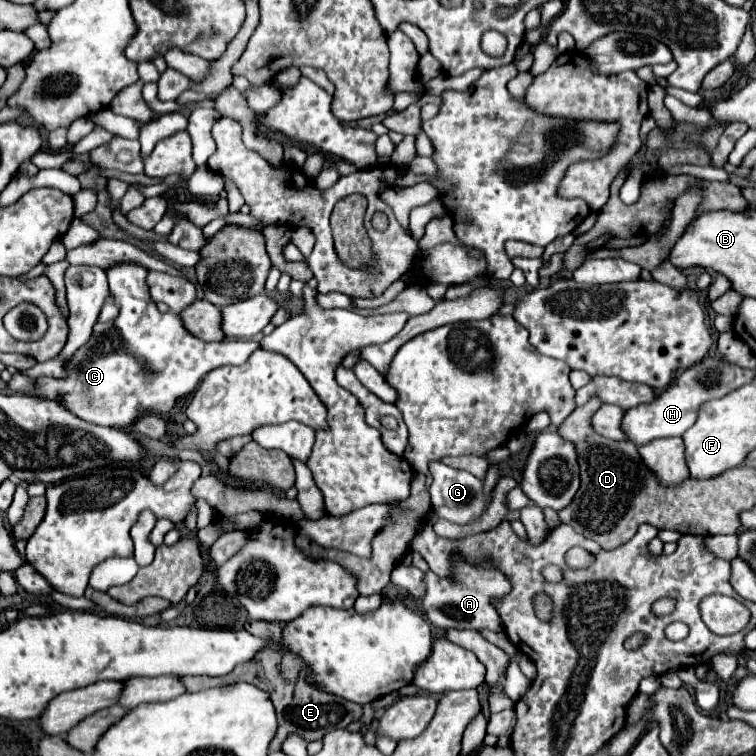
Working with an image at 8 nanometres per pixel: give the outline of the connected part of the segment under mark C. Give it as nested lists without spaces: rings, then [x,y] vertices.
[[[122,263],[116,265],[114,269],[108,269],[108,283],[110,283],[110,293],[120,301],[120,313],[114,321],[108,323],[96,323],[94,333],[90,335],[90,341],[74,353],[70,359],[70,365],[66,365],[68,377],[56,379],[56,377],[36,377],[34,379],[34,389],[28,393],[20,393],[26,397],[34,399],[46,399],[46,401],[58,401],[66,411],[74,413],[76,417],[104,425],[104,427],[116,427],[124,429],[134,425],[144,413],[154,413],[154,415],[164,415],[174,409],[176,401],[192,393],[196,385],[202,381],[206,373],[212,369],[224,367],[224,365],[242,365],[246,359],[256,351],[260,345],[254,339],[244,339],[244,341],[234,341],[234,339],[224,339],[218,343],[206,343],[198,337],[194,337],[182,323],[180,315],[174,313],[160,313],[156,309],[156,303],[150,297],[148,285],[146,285],[146,269],[136,263]]]

